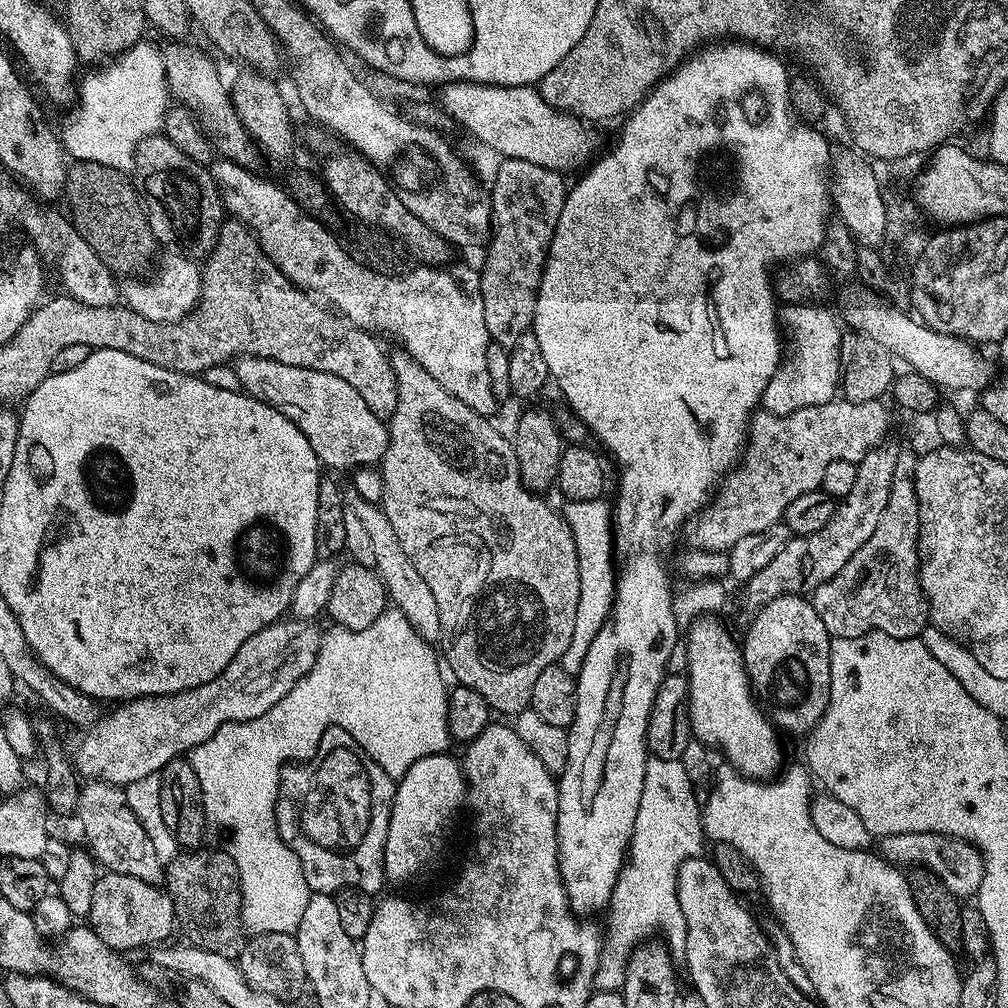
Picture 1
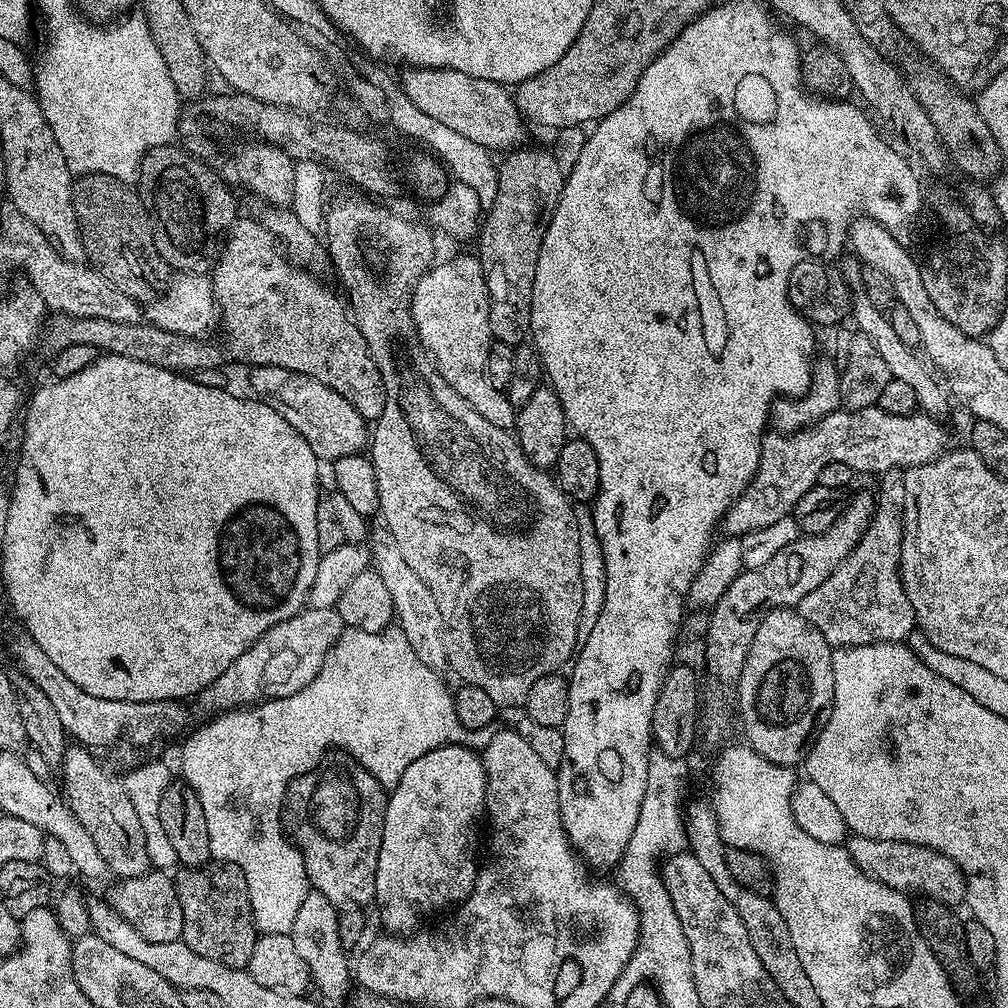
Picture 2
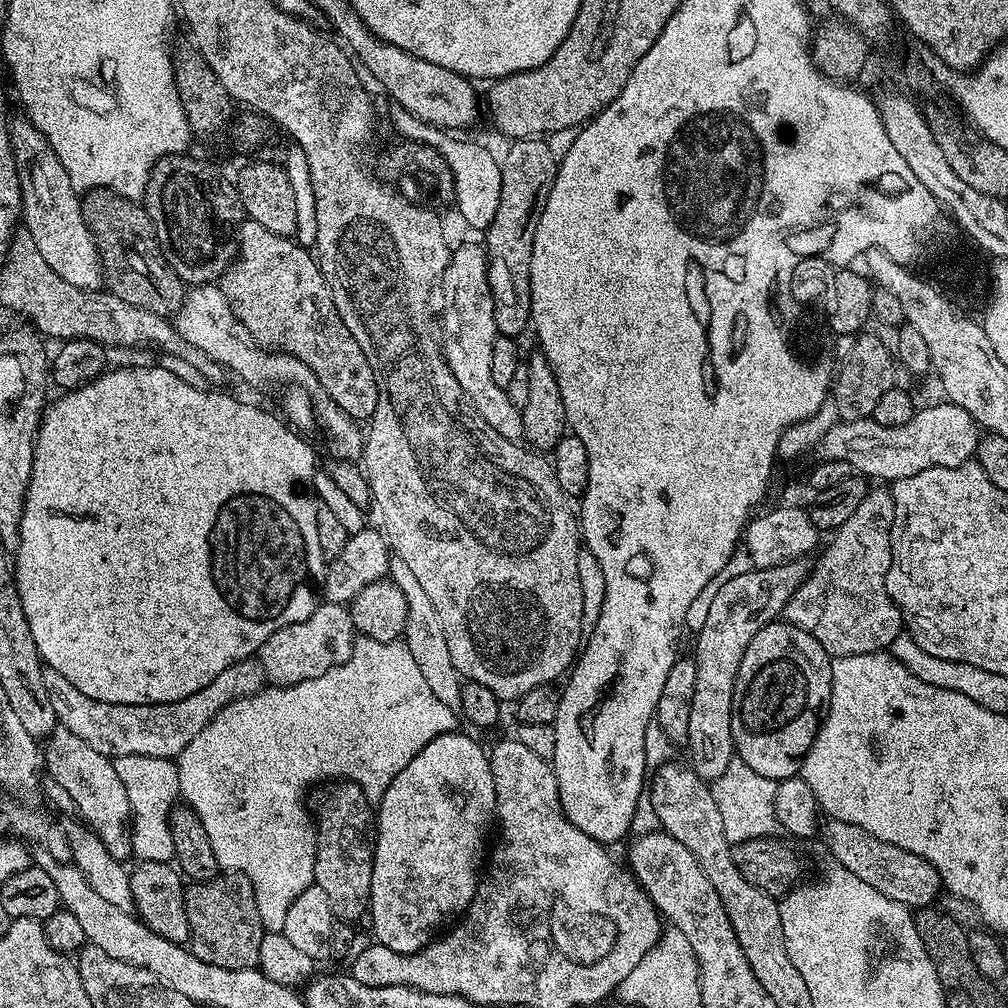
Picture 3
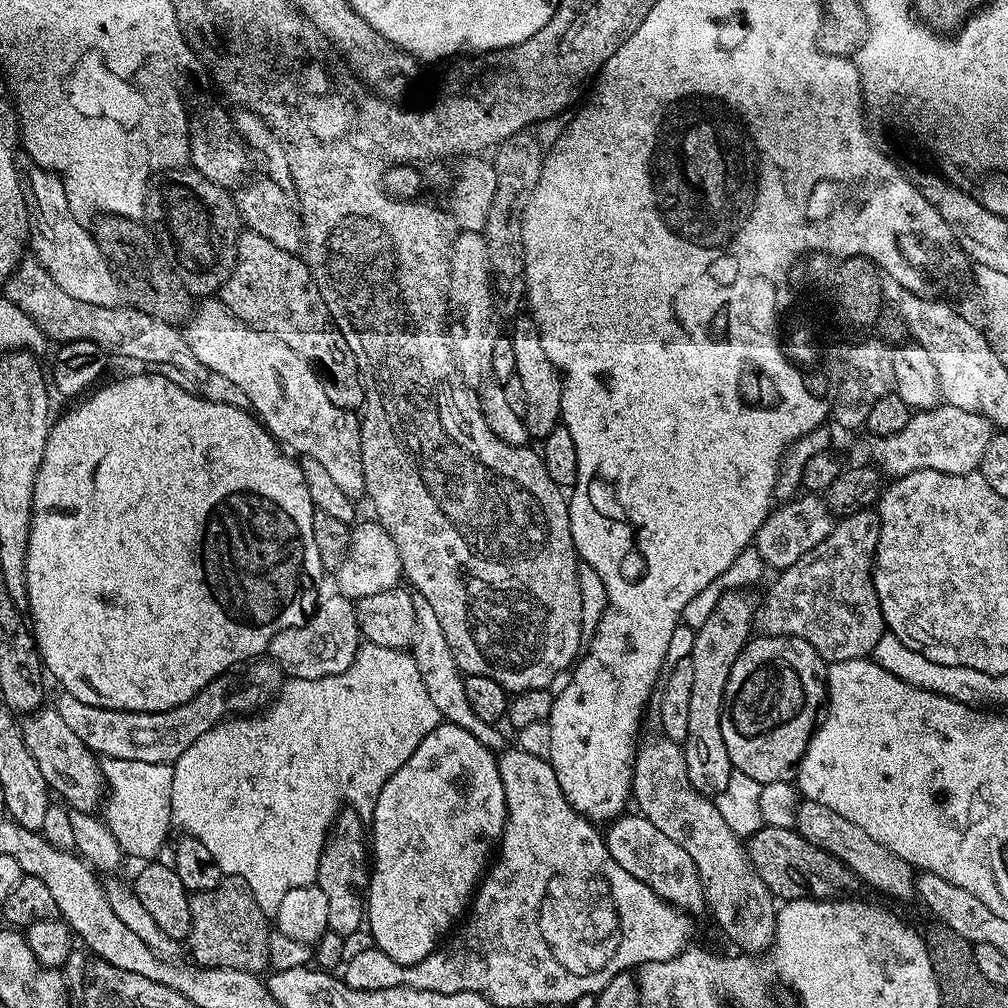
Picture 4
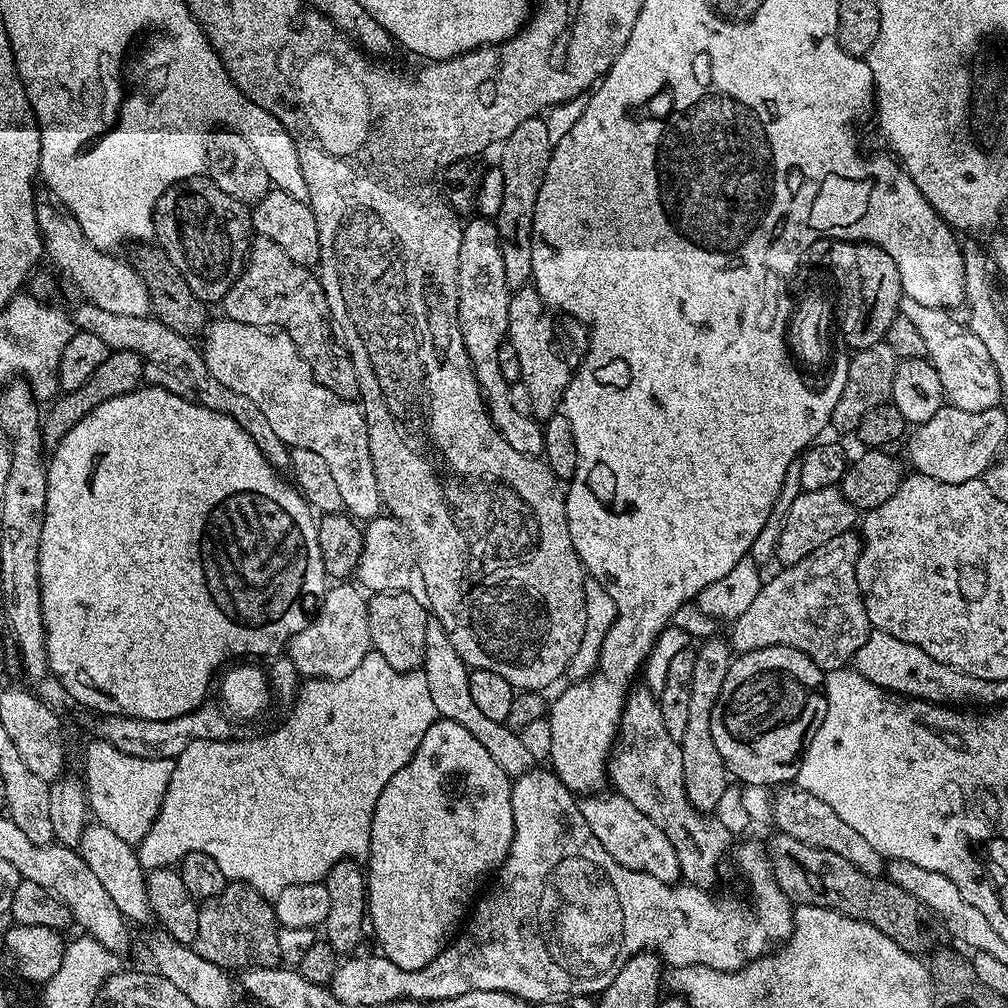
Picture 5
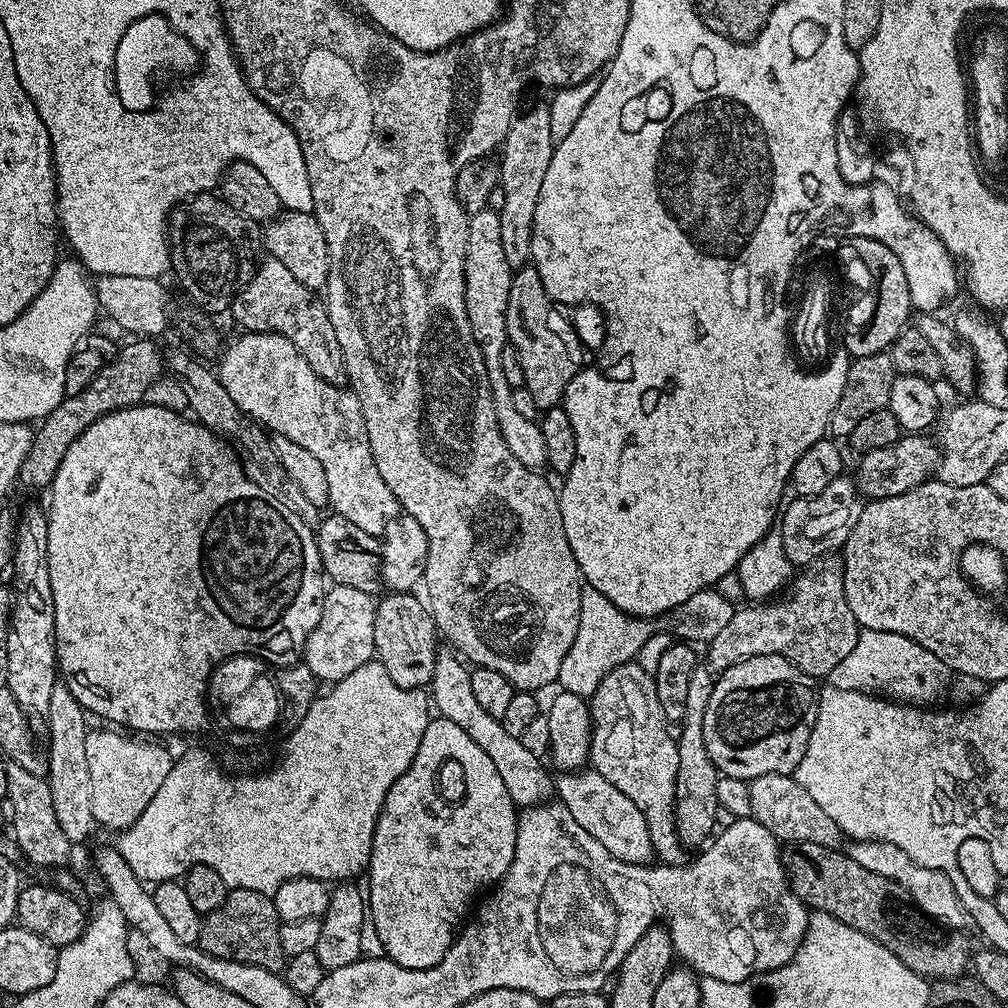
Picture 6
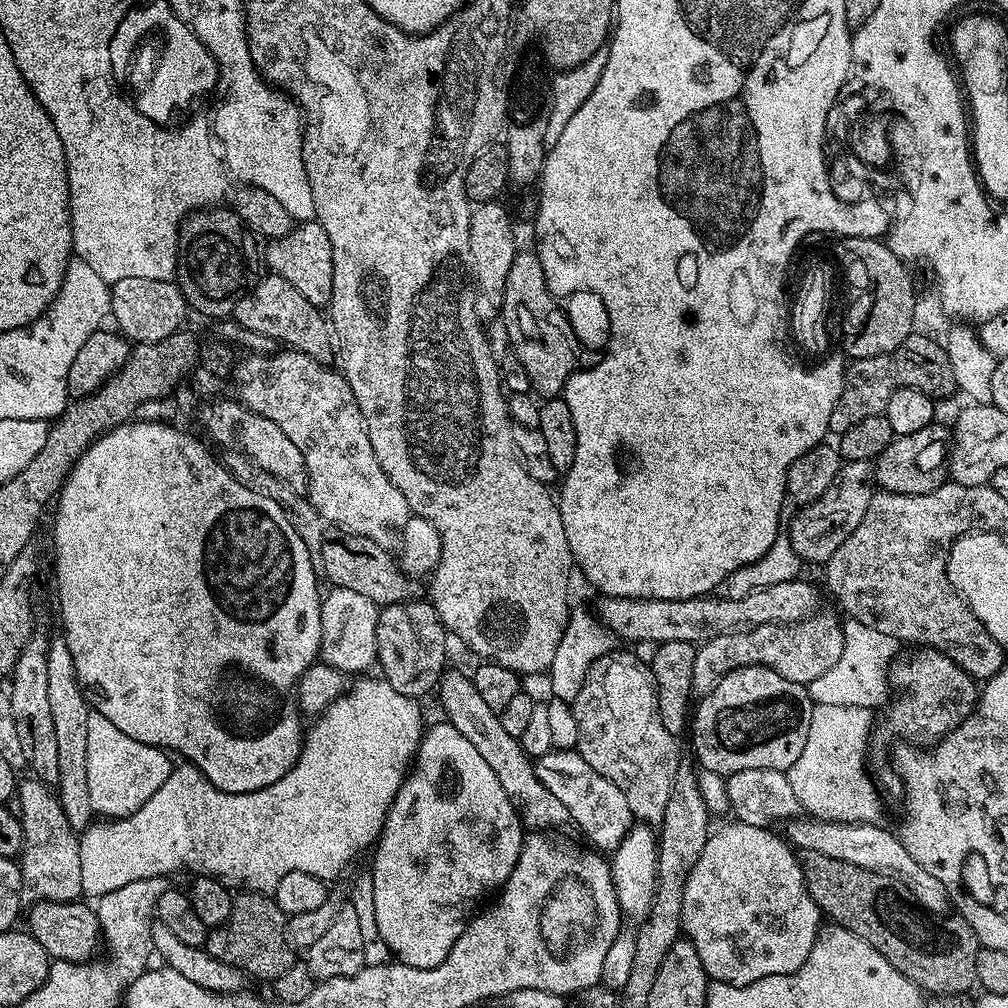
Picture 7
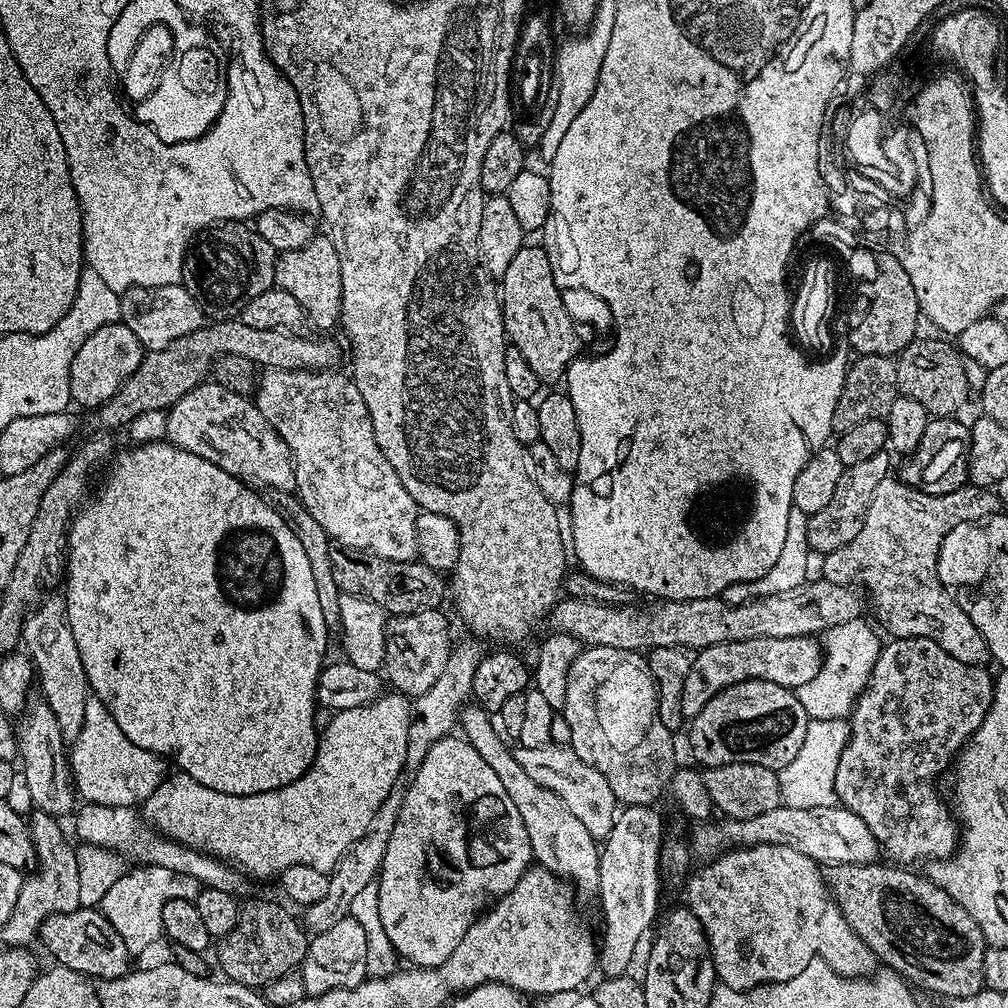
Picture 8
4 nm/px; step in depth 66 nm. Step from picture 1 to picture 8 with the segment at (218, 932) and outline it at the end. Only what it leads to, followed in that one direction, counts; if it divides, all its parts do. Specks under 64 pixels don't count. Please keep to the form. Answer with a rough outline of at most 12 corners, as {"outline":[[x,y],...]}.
{"outline":[[249,899],[214,953],[263,990],[299,969],[309,937],[272,900]]}

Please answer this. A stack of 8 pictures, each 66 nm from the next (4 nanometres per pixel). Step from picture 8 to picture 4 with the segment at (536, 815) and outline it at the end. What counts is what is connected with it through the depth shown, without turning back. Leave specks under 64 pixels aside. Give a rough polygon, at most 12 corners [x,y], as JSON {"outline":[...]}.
{"outline":[[413,595],[411,653],[441,717],[482,746],[505,747],[466,699],[465,675],[434,606]]}

